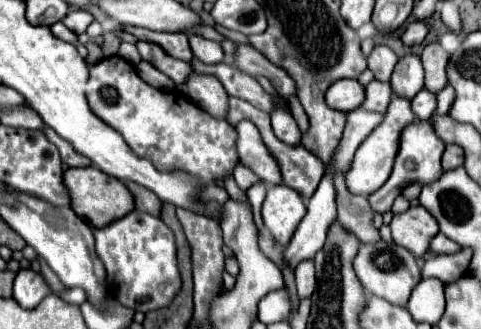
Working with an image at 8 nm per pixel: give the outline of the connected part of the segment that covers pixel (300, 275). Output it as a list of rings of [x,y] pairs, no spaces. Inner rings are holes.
[[[303,261],[299,269],[295,269],[295,283],[297,283],[297,295],[299,299],[307,299],[315,291],[315,265],[313,261]]]

